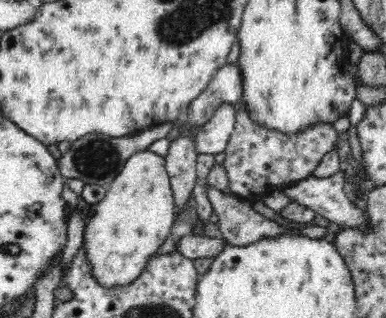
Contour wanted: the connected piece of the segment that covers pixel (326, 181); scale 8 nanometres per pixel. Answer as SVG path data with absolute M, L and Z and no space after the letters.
M338 171L334 175L327 178L318 178L314 175L307 176L302 180L295 180L294 182L288 183L282 190L292 203L297 202L303 204L308 208L311 208L315 213L321 214L324 218L332 221L333 224L339 225L340 229L349 228L360 228L361 230L368 230L370 228L369 222L365 212L354 205L352 200L348 199L344 188L344 172Z

